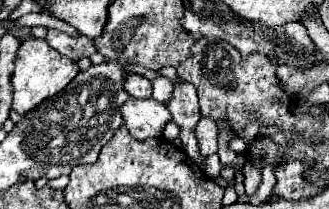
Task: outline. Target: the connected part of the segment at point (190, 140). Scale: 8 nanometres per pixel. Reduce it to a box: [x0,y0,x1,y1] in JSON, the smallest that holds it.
[166,81,204,165]

